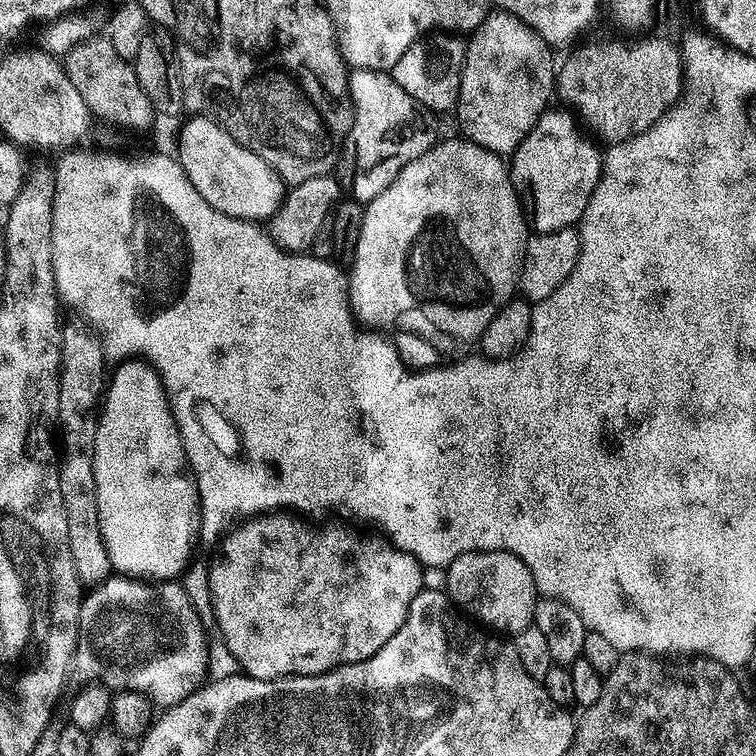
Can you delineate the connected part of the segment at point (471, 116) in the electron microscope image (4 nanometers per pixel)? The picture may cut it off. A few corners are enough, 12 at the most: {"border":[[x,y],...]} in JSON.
{"border":[[493,10],[467,37],[454,116],[508,158],[554,100],[553,49]]}

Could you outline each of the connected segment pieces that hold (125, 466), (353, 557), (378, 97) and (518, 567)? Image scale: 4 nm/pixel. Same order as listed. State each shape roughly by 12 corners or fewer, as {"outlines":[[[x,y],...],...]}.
{"outlines":[[[115,365],[94,438],[113,569],[172,582],[200,495],[160,376]],[[253,515],[206,568],[259,680],[382,650],[424,588],[383,535]],[[386,72],[349,75],[350,196],[378,198],[438,143]],[[464,552],[448,598],[496,634],[533,627],[538,593],[522,558]]]}

